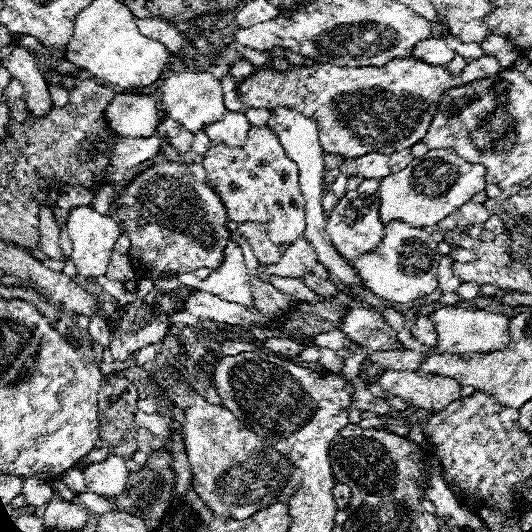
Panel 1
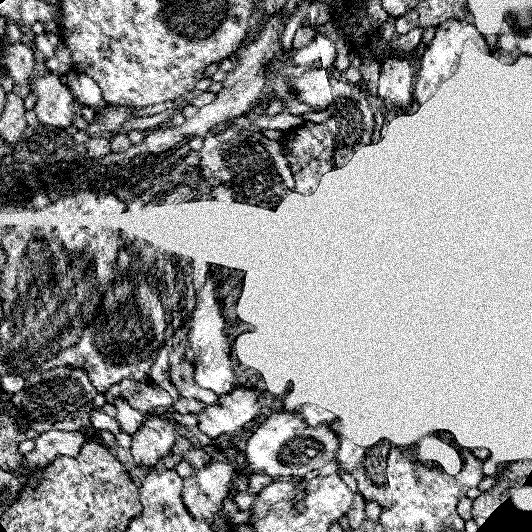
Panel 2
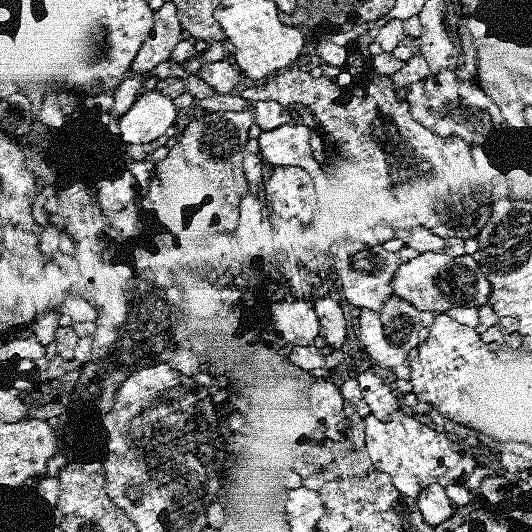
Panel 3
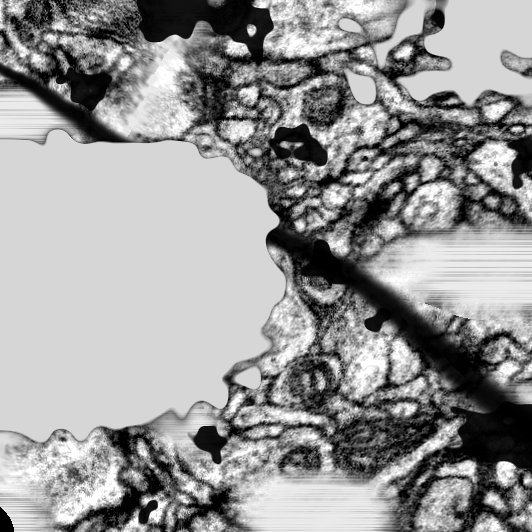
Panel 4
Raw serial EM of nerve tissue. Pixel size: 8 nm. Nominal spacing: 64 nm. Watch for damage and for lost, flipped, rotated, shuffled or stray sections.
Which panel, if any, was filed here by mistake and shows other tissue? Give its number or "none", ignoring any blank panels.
4

